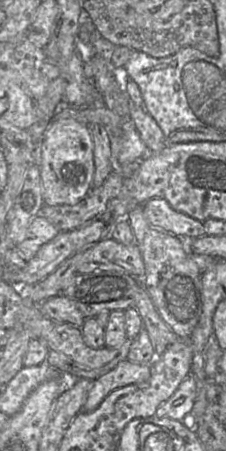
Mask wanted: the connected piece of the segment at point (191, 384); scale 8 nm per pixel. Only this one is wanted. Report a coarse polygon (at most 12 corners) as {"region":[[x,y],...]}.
{"region":[[185,378],[155,412],[182,421],[191,413],[197,382]]}

